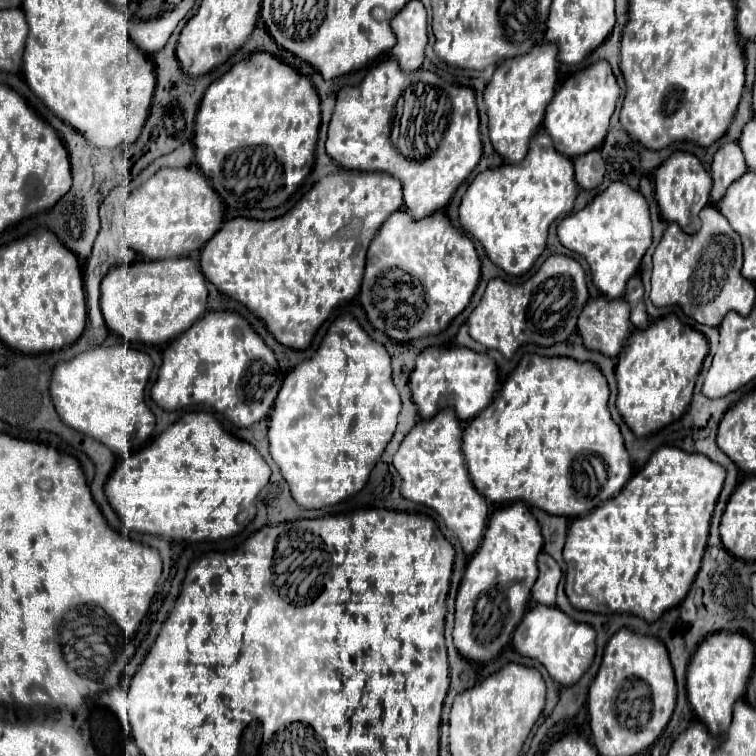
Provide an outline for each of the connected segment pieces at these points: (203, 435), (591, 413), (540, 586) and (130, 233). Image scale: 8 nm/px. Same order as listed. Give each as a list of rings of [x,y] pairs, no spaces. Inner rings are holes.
[[[187,413],[138,454],[121,459],[106,482],[106,498],[130,531],[146,532],[176,540],[220,540],[244,530],[256,516],[256,496],[268,484],[270,468],[258,450],[224,432],[210,414]]]
[[[524,354],[520,364],[512,370],[512,374],[508,376],[508,380],[504,382],[502,390],[498,392],[498,396],[494,398],[494,402],[490,402],[490,406],[486,406],[486,410],[482,410],[482,414],[474,416],[466,430],[464,430],[464,438],[462,438],[462,452],[464,452],[464,460],[466,460],[466,468],[468,474],[476,486],[476,490],[492,500],[492,502],[508,502],[508,500],[522,500],[530,506],[536,506],[548,514],[558,514],[558,516],[584,516],[588,514],[592,508],[596,508],[600,502],[616,496],[622,486],[626,484],[626,480],[632,474],[630,468],[630,458],[624,446],[624,438],[620,432],[620,426],[612,420],[610,410],[608,410],[608,382],[604,378],[604,374],[600,372],[600,368],[592,362],[578,362],[574,358],[568,356],[540,356],[540,354]]]
[[[540,552],[540,556],[538,556],[538,578],[532,586],[532,598],[538,604],[554,606],[556,604],[556,588],[558,588],[560,578],[562,578],[562,570],[560,570],[558,562],[550,554]]]
[[[198,166],[160,168],[142,186],[130,192],[126,200],[126,218],[122,220],[122,242],[148,260],[196,256],[206,240],[222,226],[222,200],[206,182]]]

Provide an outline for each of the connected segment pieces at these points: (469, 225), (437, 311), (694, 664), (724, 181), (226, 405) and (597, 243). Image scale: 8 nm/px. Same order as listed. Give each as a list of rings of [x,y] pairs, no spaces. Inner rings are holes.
[[[540,128],[540,132],[530,140],[530,150],[520,164],[502,164],[498,168],[488,168],[486,172],[474,178],[460,204],[460,226],[484,246],[488,258],[496,266],[500,266],[506,274],[522,276],[544,252],[550,224],[572,210],[576,194],[578,194],[578,184],[574,182],[572,160],[562,158],[562,154],[554,150],[550,136],[544,132],[544,128]]]
[[[396,210],[376,232],[368,246],[366,272],[360,290],[360,302],[374,328],[388,334],[392,340],[410,342],[420,336],[444,330],[454,316],[458,316],[470,302],[480,280],[480,258],[468,236],[462,236],[438,210],[432,216],[414,220],[406,210]]]
[[[738,632],[708,634],[706,642],[698,646],[688,666],[686,692],[694,712],[706,724],[710,734],[720,736],[730,728],[732,706],[736,700],[744,696],[752,666],[754,666],[754,646],[744,634],[738,634]]]
[[[734,140],[734,142],[726,142],[724,146],[720,146],[710,166],[710,174],[714,180],[714,186],[710,192],[712,202],[718,202],[724,196],[726,188],[734,180],[738,180],[744,172],[746,172],[746,162],[744,162],[740,144]]]
[[[230,310],[206,312],[164,350],[162,358],[158,378],[150,390],[158,406],[176,410],[190,404],[208,404],[240,428],[266,418],[282,386],[274,352],[238,312]]]
[[[612,182],[586,208],[566,216],[558,224],[558,238],[568,250],[586,258],[598,290],[608,298],[618,298],[624,294],[628,278],[636,274],[640,260],[652,242],[646,198],[622,182]]]

